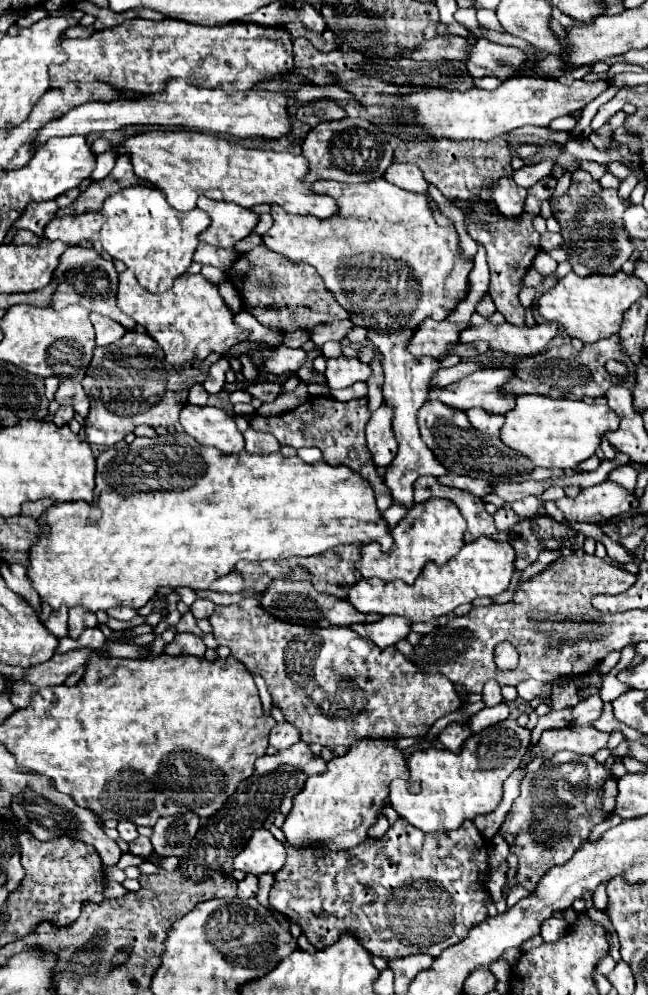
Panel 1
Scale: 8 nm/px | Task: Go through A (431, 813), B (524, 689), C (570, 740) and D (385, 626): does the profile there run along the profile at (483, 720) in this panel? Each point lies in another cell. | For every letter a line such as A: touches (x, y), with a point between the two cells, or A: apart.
A: touches (490, 726)
B: apart
C: apart
D: apart

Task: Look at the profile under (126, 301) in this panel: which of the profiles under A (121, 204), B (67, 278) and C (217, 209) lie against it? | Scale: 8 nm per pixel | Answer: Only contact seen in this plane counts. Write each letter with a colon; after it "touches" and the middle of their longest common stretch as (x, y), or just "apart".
A: touches (147, 289)
B: touches (118, 306)
C: apart

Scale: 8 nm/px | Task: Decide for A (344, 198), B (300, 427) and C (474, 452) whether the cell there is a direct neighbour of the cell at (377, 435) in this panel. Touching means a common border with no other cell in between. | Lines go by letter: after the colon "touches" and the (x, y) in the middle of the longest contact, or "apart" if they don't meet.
A: touches (393, 432)
B: touches (366, 442)
C: apart

